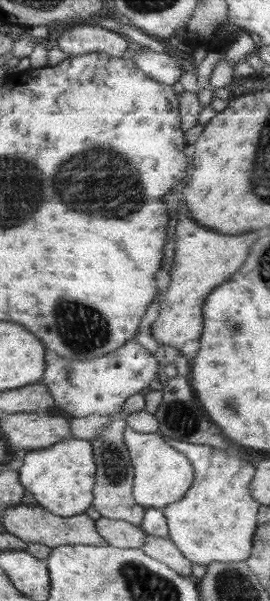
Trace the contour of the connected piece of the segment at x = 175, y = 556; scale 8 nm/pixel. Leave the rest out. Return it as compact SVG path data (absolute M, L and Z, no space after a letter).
M148 534L146 544L141 548L150 557L165 562L171 569L182 574L182 577L192 578L192 561L187 559L170 537L160 538Z

